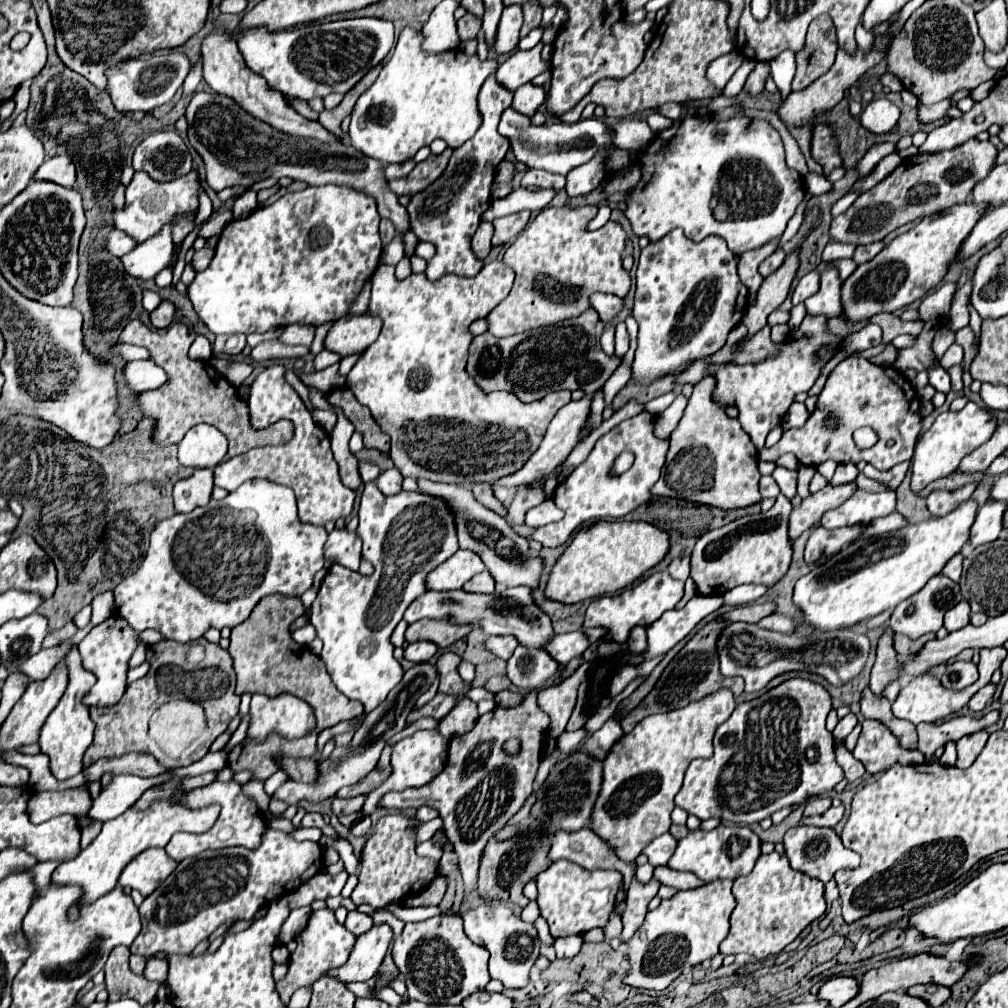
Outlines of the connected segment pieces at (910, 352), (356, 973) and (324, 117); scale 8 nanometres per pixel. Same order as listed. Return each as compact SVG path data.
M925 322L921 334L917 336L917 342L911 348L899 350L899 358L893 364L893 368L903 372L907 368L913 368L917 372L927 371L937 361L931 347L935 330L937 330L937 322Z
M387 924L373 926L369 932L357 938L347 964L335 970L327 970L325 976L331 976L343 984L371 980L377 974L391 940L393 940L393 932Z
M375 66L373 70L369 70L369 72L363 76L363 80L361 80L353 90L349 90L349 92L345 94L343 102L341 102L335 110L323 110L323 112L319 114L319 124L321 124L325 130L331 130L331 134L335 134L341 142L345 140L345 132L341 132L341 120L343 120L347 114L351 114L351 110L353 110L357 98L375 82L379 70L381 70L381 66Z

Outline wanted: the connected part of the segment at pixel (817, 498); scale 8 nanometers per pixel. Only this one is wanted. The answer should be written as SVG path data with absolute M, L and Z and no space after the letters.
M843 484L843 486L825 486L823 490L803 498L801 506L791 510L791 518L789 518L789 538L795 540L799 538L805 530L809 530L811 524L819 522L821 516L827 510L833 510L835 506L841 506L853 492L855 492L855 484Z

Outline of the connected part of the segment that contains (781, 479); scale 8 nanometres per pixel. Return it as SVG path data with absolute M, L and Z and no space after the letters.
M777 466L773 470L773 480L777 482L777 486L781 488L781 492L787 496L787 498L793 498L797 494L797 472L791 472L787 468L781 468Z

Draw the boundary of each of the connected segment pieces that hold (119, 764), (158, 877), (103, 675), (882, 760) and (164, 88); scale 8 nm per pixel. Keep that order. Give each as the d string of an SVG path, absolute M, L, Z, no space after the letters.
M125 754L119 758L101 758L95 764L91 764L89 768L85 768L83 772L87 780L99 780L105 772L111 772L113 776L115 774L133 774L139 778L153 778L167 770L169 768L159 764L149 754Z
M151 848L139 856L135 856L119 876L121 886L129 886L139 890L141 896L149 896L155 892L163 880L175 870L177 862L165 854L163 848Z
M113 614L103 624L95 626L79 642L77 650L83 658L83 666L87 666L87 670L91 670L91 674L95 674L95 678L97 678L95 686L87 692L87 696L83 696L85 704L89 704L89 706L115 706L121 700L121 696L127 688L129 658L131 658L135 646L137 646L137 632L131 630L131 626L117 614Z
M863 720L863 732L853 750L853 756L869 774L877 774L893 764L923 764L925 756L919 750L903 750L895 736L877 720Z
M177 48L169 54L151 54L141 58L125 58L107 70L105 92L111 96L111 102L119 114L125 112L153 112L153 108L169 102L177 88L183 84L189 72L187 56Z

